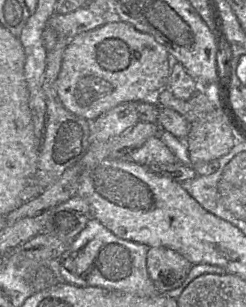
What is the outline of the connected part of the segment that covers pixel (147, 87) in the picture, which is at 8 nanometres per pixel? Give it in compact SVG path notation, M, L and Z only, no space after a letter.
M110 22L72 38L64 51L55 89L60 103L74 115L93 121L123 103L152 100L167 87L173 60L153 36L138 31L126 22Z

